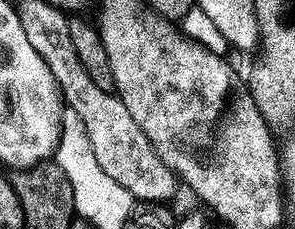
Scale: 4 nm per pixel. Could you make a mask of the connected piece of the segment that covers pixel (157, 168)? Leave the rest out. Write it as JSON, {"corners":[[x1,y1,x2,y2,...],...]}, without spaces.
{"corners":[[76,49,58,53,41,51,40,55,61,83,65,104,69,108,71,106,72,113,85,123,95,155,106,173,126,187,135,200,146,203,167,202,174,193,176,175,160,159,159,153,117,94,102,90,94,83]]}

